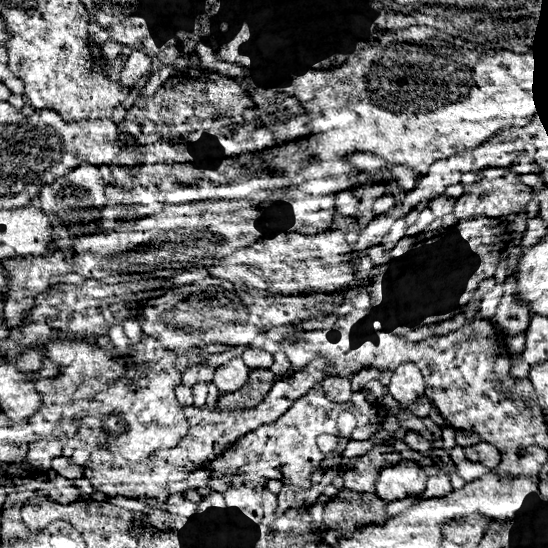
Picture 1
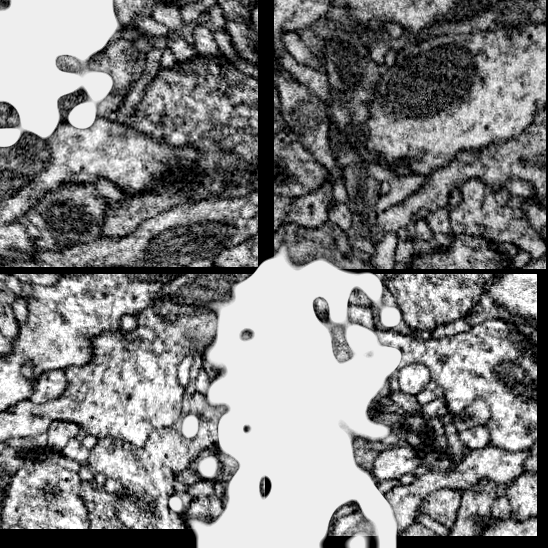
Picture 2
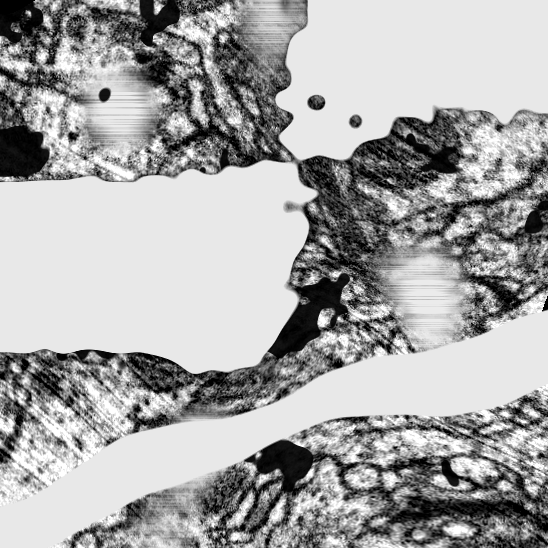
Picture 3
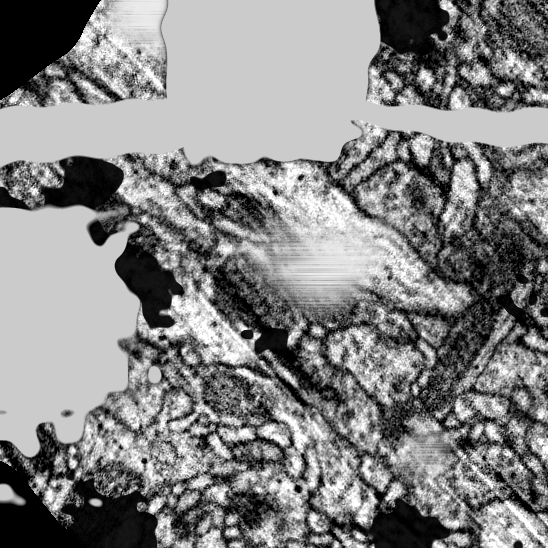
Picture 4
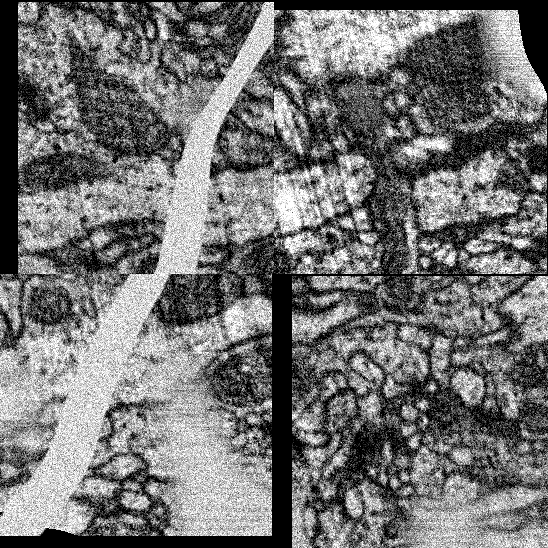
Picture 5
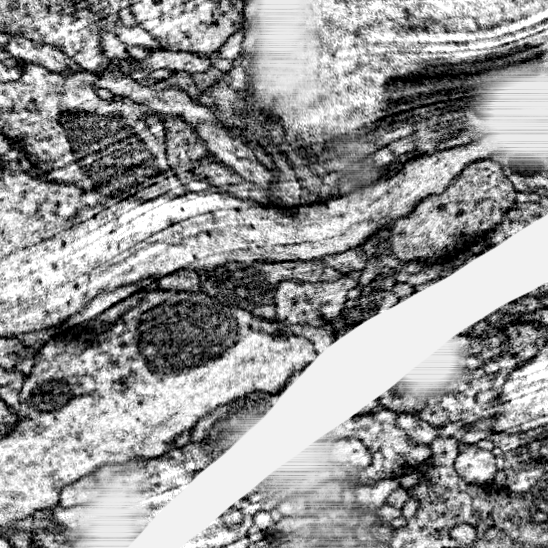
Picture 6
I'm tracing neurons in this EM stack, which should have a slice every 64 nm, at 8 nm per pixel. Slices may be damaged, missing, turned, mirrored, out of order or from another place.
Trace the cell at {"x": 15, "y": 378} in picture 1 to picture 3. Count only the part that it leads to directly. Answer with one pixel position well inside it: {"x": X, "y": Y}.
{"x": 86, "y": 547}

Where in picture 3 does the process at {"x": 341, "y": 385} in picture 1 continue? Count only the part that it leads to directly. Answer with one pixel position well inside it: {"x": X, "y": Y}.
{"x": 361, "y": 477}

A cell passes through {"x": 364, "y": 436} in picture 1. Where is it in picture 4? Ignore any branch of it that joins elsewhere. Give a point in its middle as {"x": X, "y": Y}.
{"x": 276, "y": 501}

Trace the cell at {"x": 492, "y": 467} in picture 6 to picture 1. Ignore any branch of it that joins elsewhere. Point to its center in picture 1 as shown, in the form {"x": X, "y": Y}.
{"x": 407, "y": 385}

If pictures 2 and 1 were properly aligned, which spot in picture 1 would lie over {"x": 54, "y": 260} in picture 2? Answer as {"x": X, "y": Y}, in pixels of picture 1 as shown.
{"x": 53, "y": 249}

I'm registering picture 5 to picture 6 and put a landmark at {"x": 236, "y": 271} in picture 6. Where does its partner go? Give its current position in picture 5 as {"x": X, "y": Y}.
{"x": 273, "y": 244}

